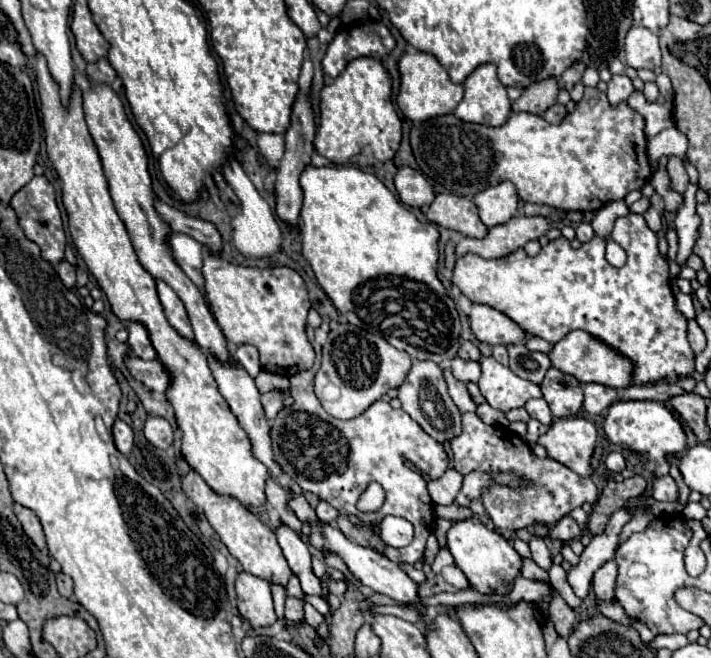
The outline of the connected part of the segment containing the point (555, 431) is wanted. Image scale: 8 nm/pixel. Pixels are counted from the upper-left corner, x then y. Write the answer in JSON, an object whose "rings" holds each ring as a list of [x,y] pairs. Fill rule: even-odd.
{"rings":[[[557,418],[553,426],[539,436],[539,444],[545,446],[549,458],[565,464],[585,478],[593,474],[591,458],[595,442],[597,430],[593,422],[585,418]]]}

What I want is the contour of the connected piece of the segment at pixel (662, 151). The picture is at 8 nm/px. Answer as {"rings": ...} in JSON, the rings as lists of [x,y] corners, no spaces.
{"rings":[[[667,128],[661,134],[649,138],[647,144],[647,154],[649,154],[649,162],[655,168],[657,158],[659,156],[678,156],[685,160],[688,149],[688,139],[683,132],[679,132],[679,128]]]}

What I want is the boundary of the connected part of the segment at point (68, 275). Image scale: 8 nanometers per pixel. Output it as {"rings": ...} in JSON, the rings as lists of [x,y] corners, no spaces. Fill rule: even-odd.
{"rings":[[[61,260],[61,264],[57,264],[57,274],[61,276],[61,280],[67,288],[75,286],[75,266],[73,264],[69,264],[67,260]]]}

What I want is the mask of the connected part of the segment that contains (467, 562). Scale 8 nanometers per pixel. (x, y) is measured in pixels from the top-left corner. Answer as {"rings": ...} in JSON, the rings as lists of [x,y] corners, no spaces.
{"rings":[[[473,520],[453,522],[451,530],[447,532],[447,548],[453,554],[455,564],[463,570],[463,574],[471,582],[471,586],[483,594],[499,594],[499,596],[509,594],[517,574],[521,574],[523,558],[517,554],[511,542],[505,540],[501,534],[489,530],[481,522]]]}

